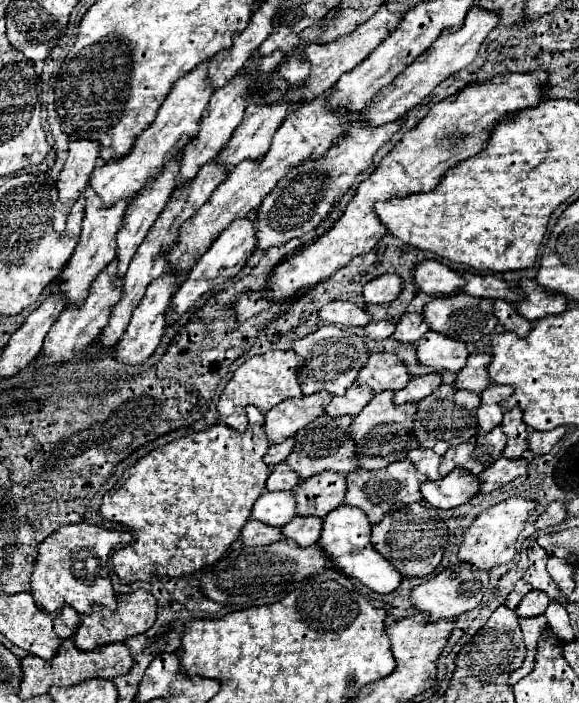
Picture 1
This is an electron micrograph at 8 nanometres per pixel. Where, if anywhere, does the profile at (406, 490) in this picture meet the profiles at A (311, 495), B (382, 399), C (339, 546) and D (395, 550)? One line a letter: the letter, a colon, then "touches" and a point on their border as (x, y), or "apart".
A: touches (346, 488)
B: touches (384, 466)
C: touches (360, 509)
D: touches (396, 509)

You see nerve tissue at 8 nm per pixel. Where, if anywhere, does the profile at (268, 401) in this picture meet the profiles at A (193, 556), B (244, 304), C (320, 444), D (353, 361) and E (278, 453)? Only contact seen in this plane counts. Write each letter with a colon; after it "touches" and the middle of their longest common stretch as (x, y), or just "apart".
A: touches (246, 417)
B: apart
C: apart
D: touches (297, 371)
E: apart

